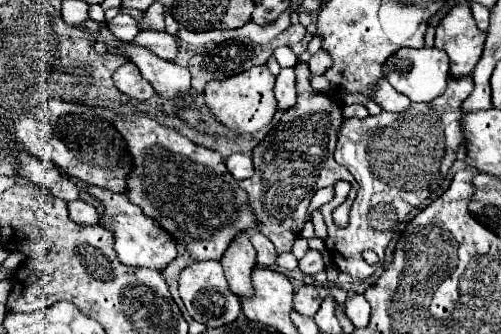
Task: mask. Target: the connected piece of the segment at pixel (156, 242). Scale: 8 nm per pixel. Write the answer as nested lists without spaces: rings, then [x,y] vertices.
[[[95,186],[87,188],[95,198],[99,198],[105,206],[105,212],[99,216],[99,220],[109,226],[115,234],[115,252],[119,260],[129,268],[151,268],[151,270],[163,270],[173,258],[177,256],[177,246],[157,230],[157,222],[145,218],[137,206],[133,206],[129,200],[125,200],[125,194],[115,194],[109,190],[97,190]]]

